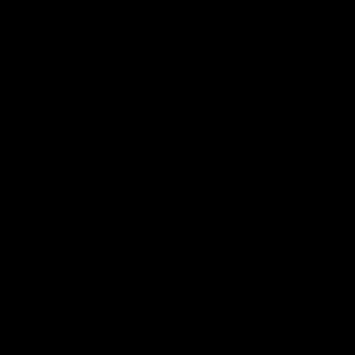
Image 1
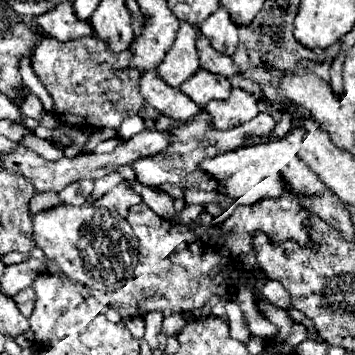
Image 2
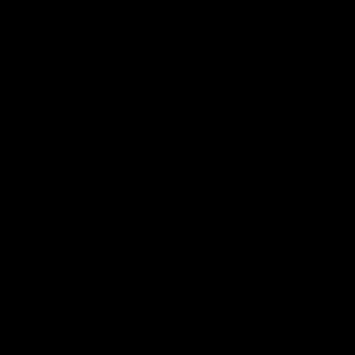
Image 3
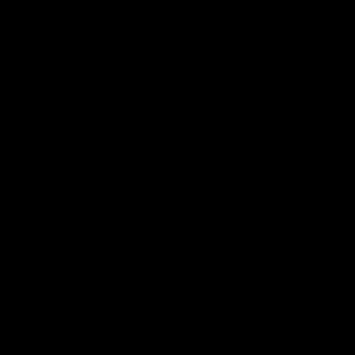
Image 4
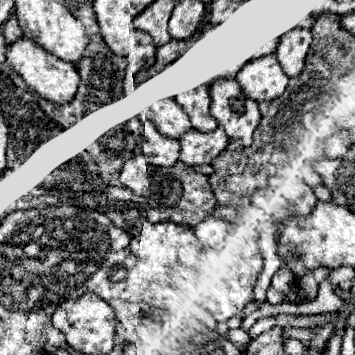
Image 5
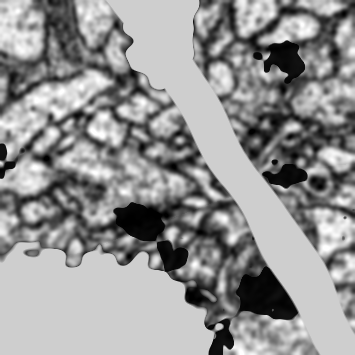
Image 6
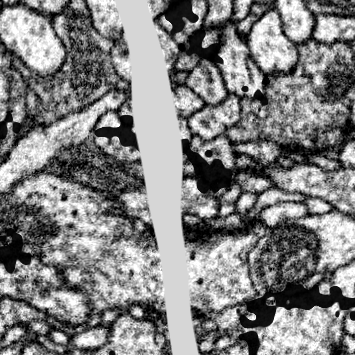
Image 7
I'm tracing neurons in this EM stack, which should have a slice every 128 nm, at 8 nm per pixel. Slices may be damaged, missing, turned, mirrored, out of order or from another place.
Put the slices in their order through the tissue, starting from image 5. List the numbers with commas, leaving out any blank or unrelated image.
5, 7, 2, 6

